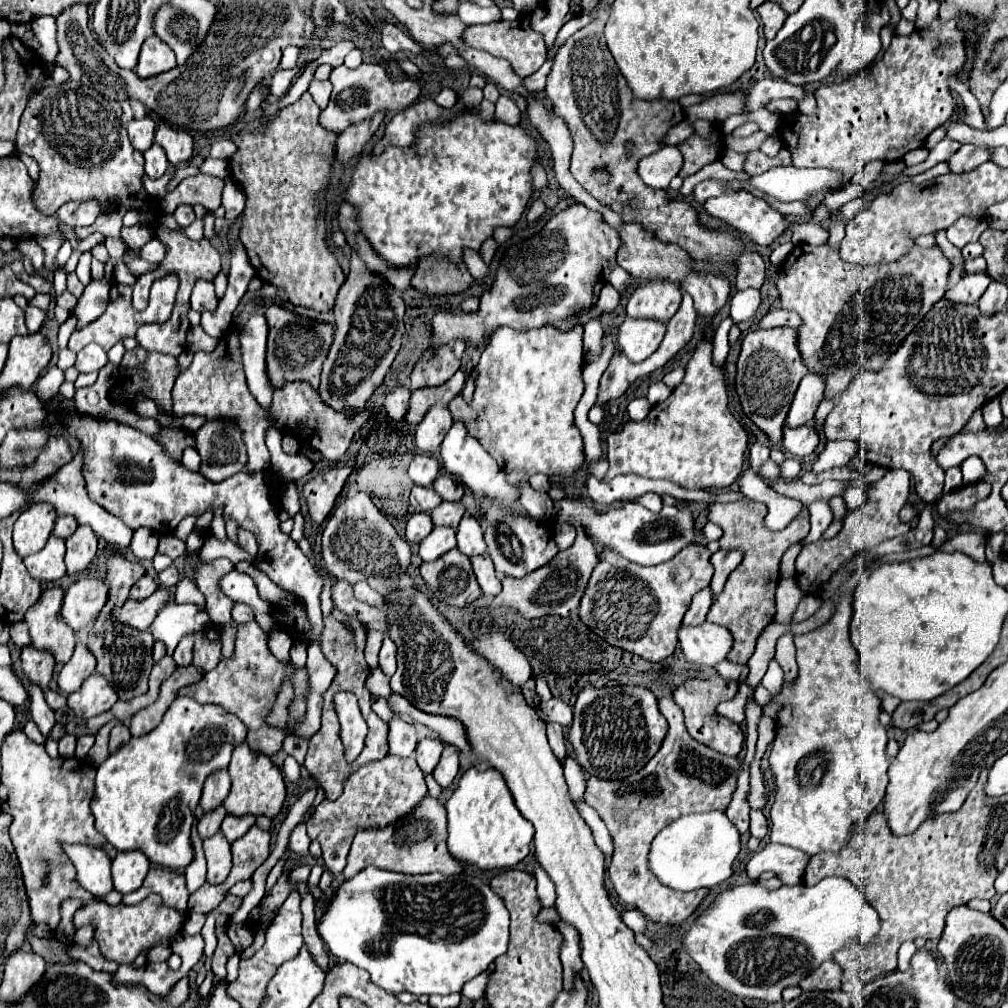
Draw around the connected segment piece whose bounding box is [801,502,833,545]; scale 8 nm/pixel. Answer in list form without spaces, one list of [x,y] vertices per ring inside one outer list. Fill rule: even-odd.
[[[813,502],[809,504],[809,514],[811,514],[811,532],[807,534],[807,538],[802,540],[802,544],[811,544],[815,540],[821,538],[821,534],[827,530],[833,521],[833,514],[827,506],[827,502]]]

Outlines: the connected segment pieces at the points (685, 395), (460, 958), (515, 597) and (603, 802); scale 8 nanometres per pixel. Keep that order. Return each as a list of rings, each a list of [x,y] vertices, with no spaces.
[[[695,274],[687,276],[681,282],[681,288],[691,294],[695,302],[695,310],[699,318],[705,320],[703,324],[703,338],[697,342],[695,354],[689,360],[685,368],[683,382],[671,392],[671,396],[665,402],[659,402],[651,408],[651,414],[641,420],[627,420],[621,432],[611,432],[607,438],[607,460],[609,460],[609,472],[605,476],[605,482],[613,480],[619,474],[637,474],[643,478],[653,480],[669,480],[679,484],[687,490],[703,490],[703,488],[727,488],[731,486],[743,472],[743,460],[749,446],[749,438],[745,428],[735,420],[735,416],[729,412],[729,400],[727,400],[727,386],[725,386],[725,368],[717,366],[713,362],[713,336],[711,336],[711,318],[723,308],[723,304],[729,298],[729,282],[721,276],[705,276],[699,274],[699,280],[695,282]]]
[[[369,866],[343,882],[321,918],[317,932],[339,960],[367,970],[371,982],[379,988],[387,992],[403,992],[405,988],[415,996],[431,996],[461,992],[465,982],[487,970],[489,964],[507,950],[509,914],[503,898],[497,898],[497,894],[477,876],[443,876],[437,872],[407,876]]]
[[[577,530],[577,540],[569,550],[559,552],[547,566],[527,574],[525,578],[505,578],[503,590],[491,600],[487,608],[515,608],[525,618],[539,618],[547,614],[557,616],[569,616],[573,610],[579,608],[579,600],[583,596],[583,590],[587,588],[587,582],[591,578],[591,570],[597,566],[599,556],[593,546],[593,542],[585,536],[583,530]]]
[[[661,698],[659,710],[669,722],[669,732],[659,752],[647,762],[645,768],[627,778],[603,780],[591,776],[587,780],[585,802],[599,812],[613,836],[615,854],[607,872],[617,896],[623,902],[633,904],[635,908],[645,912],[655,924],[673,926],[685,922],[697,910],[709,890],[703,888],[679,892],[663,886],[647,866],[651,842],[655,834],[659,834],[659,830],[663,830],[669,822],[677,820],[683,814],[727,810],[737,790],[741,760],[737,756],[719,754],[717,750],[701,746],[701,742],[695,742],[691,734],[687,734],[683,712],[673,702],[673,698]]]

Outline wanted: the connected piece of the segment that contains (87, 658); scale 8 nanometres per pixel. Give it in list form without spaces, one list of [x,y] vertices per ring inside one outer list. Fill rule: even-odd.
[[[77,644],[71,660],[61,668],[57,684],[61,692],[71,694],[79,690],[83,680],[95,672],[95,656],[87,650],[85,644]]]

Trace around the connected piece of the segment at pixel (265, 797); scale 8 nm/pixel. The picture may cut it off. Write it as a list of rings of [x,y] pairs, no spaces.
[[[247,744],[237,746],[235,754],[229,764],[229,776],[231,776],[231,792],[223,802],[223,808],[233,816],[267,816],[273,818],[281,812],[287,788],[283,782],[281,770],[271,762],[271,758],[265,758],[265,754],[253,752]]]

